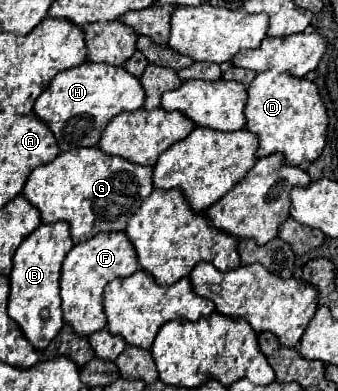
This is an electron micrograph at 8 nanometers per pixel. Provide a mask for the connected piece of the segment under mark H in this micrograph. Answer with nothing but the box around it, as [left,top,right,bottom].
[34,61,144,151]

